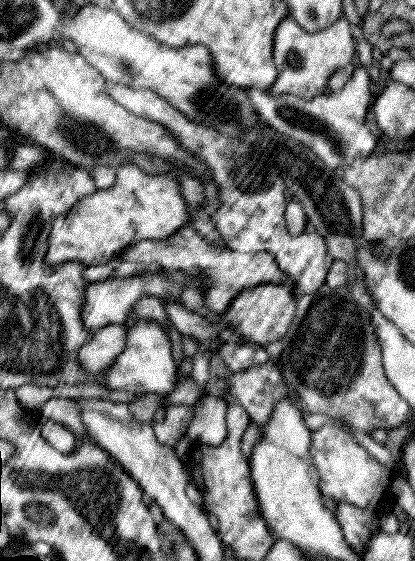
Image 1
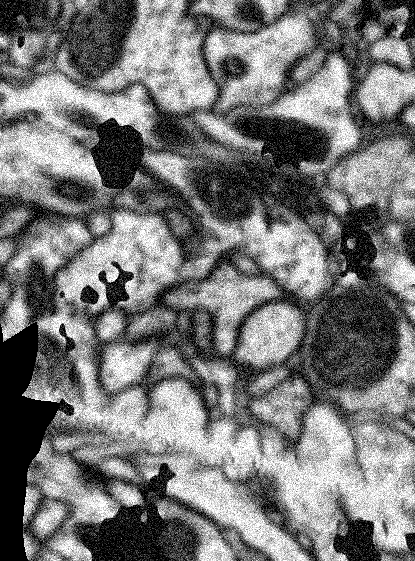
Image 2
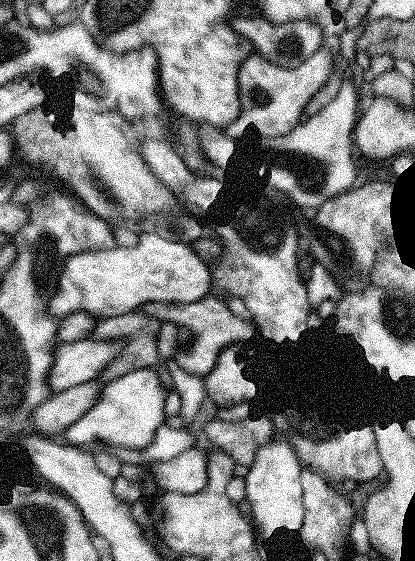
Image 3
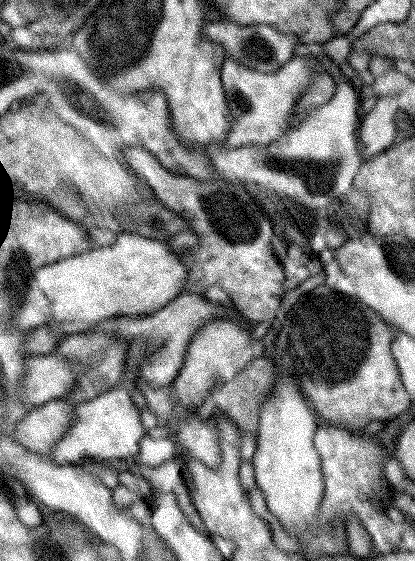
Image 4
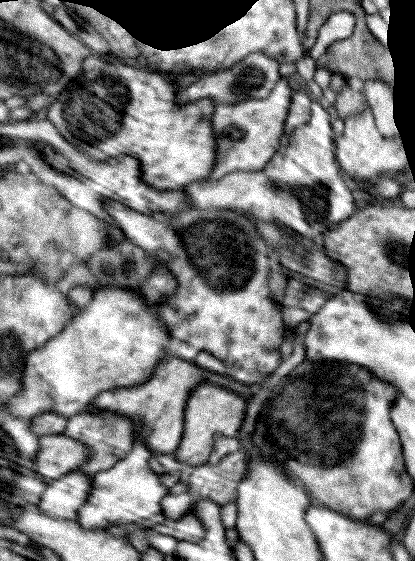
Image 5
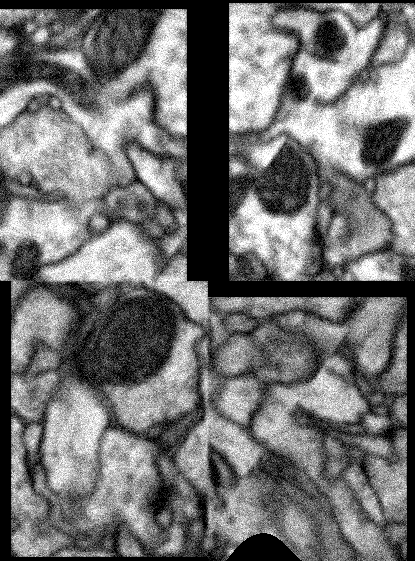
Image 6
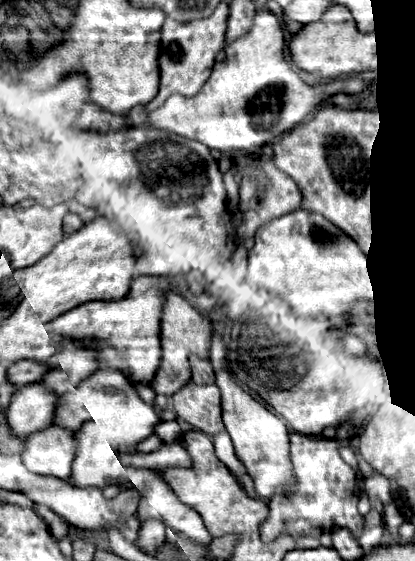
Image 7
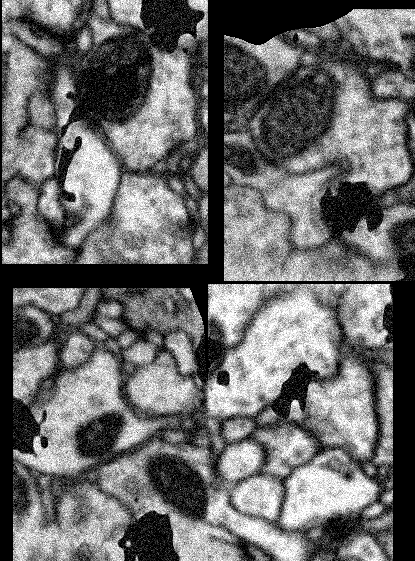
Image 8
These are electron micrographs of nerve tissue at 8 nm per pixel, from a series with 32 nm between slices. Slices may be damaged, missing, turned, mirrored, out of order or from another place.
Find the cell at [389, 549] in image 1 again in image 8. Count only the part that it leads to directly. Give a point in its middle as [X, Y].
[150, 234]

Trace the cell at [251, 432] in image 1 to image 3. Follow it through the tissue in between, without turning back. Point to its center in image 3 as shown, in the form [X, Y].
[236, 488]

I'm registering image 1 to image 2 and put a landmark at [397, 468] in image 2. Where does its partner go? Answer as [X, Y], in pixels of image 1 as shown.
[357, 479]

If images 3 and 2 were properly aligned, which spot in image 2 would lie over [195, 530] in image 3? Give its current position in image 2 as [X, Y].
[299, 506]

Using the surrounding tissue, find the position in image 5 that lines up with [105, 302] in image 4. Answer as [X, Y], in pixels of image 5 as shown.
[100, 375]

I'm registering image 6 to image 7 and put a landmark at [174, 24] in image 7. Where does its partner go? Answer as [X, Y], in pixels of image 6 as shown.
[304, 58]

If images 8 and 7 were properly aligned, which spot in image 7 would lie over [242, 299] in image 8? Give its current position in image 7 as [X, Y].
[39, 233]

